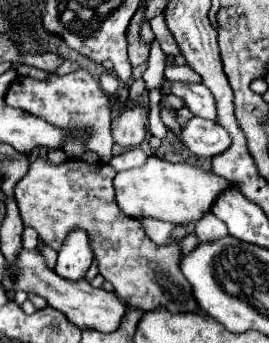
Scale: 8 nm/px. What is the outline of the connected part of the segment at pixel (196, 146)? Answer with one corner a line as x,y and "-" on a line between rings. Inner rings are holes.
193,117
177,135
181,145
197,157
213,157
223,153
231,145
229,133
213,121

